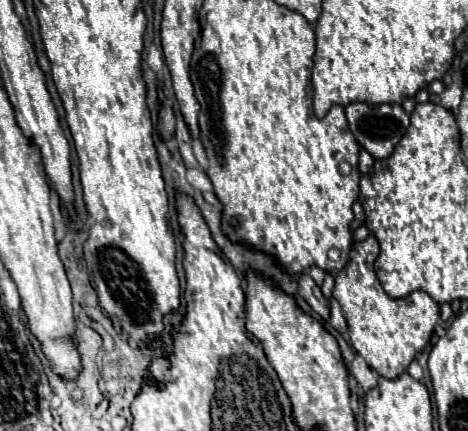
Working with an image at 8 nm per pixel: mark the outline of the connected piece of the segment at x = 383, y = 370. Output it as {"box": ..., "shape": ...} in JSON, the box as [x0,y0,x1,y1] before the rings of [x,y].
{"box":[333,234,439,378],"shape":[[[369,234],[351,248],[351,262],[335,274],[333,298],[341,304],[347,318],[351,344],[357,354],[383,378],[401,376],[413,358],[429,344],[435,324],[439,322],[439,304],[427,292],[411,292],[405,298],[389,298],[375,276],[373,262],[379,254],[379,242]]]}

